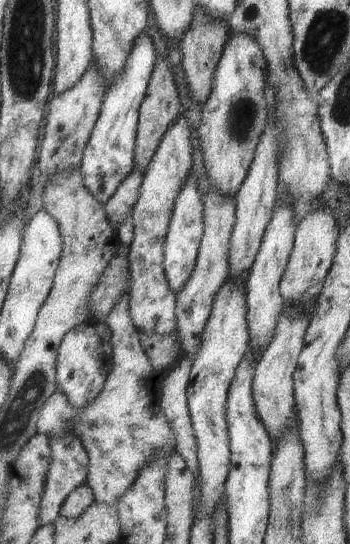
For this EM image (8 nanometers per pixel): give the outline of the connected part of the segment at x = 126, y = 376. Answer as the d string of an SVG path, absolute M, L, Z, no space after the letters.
M130 294L122 296L118 306L114 308L106 324L110 328L110 343L113 347L113 368L107 377L105 386L101 394L88 406L82 409L75 408L71 404L68 396L61 390L55 392L43 407L42 414L38 422L38 432L43 433L53 440L55 437L64 437L70 431L76 430L76 436L82 440L85 450L90 458L88 472L88 482L97 501L117 507L123 494L134 484L139 471L151 459L161 453L171 453L176 450L176 440L174 432L162 413L158 397L163 380L167 377L167 371L156 371L152 365L152 360L142 347L140 330L133 324L130 315Z

